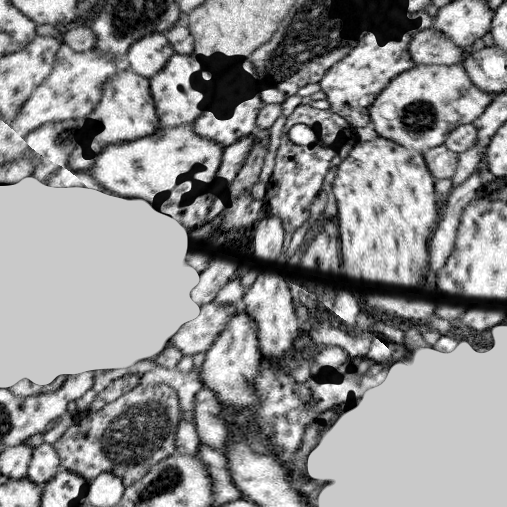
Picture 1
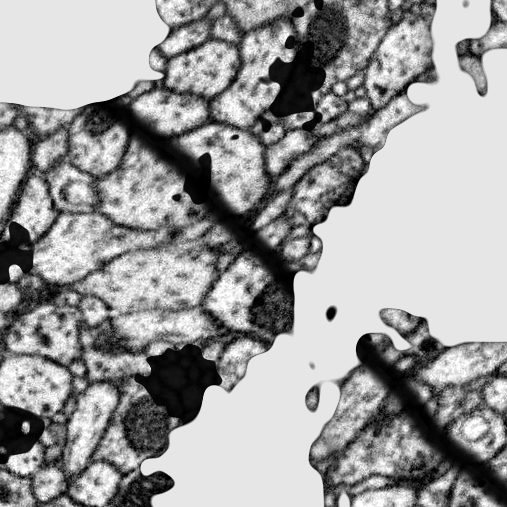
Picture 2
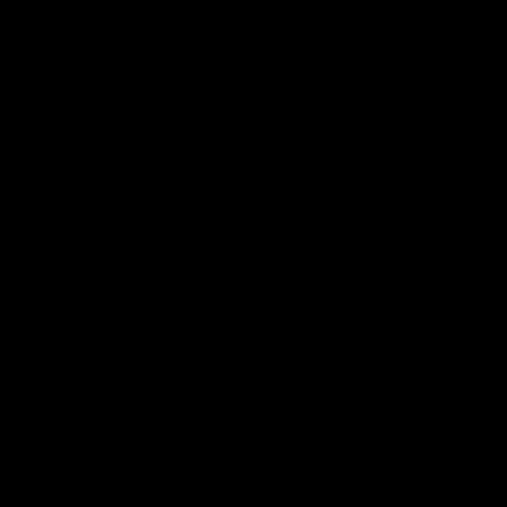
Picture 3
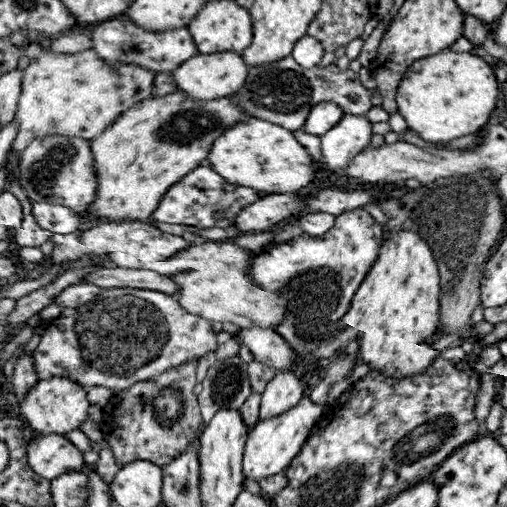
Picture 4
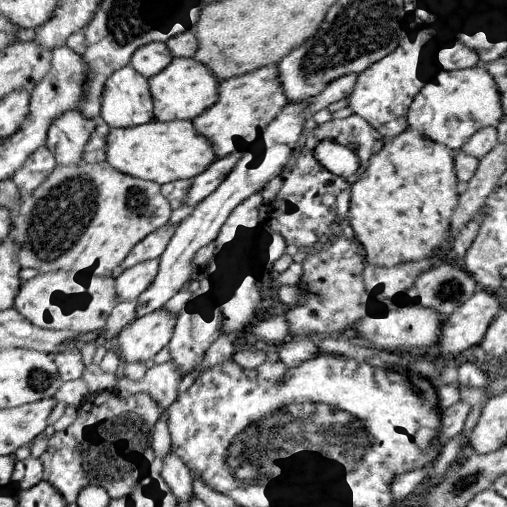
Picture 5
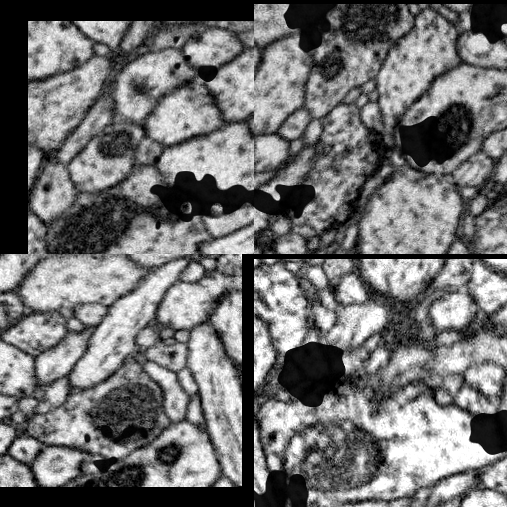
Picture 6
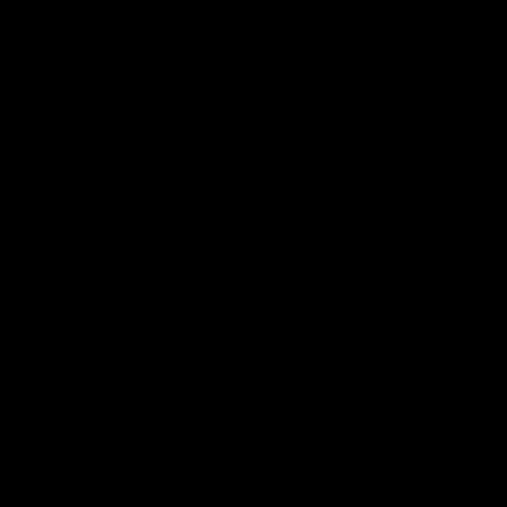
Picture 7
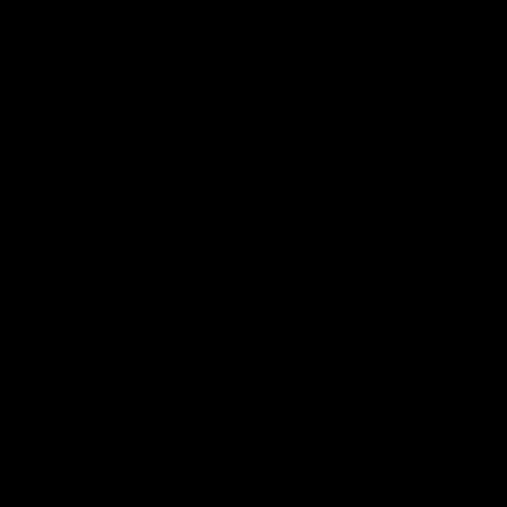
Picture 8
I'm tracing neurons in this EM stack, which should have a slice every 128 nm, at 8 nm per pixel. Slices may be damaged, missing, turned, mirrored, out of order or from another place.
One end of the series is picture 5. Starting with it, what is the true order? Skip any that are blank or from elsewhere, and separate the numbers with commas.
5, 1, 6, 2, 4

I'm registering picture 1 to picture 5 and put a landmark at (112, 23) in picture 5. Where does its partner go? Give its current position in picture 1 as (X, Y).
(104, 19)

